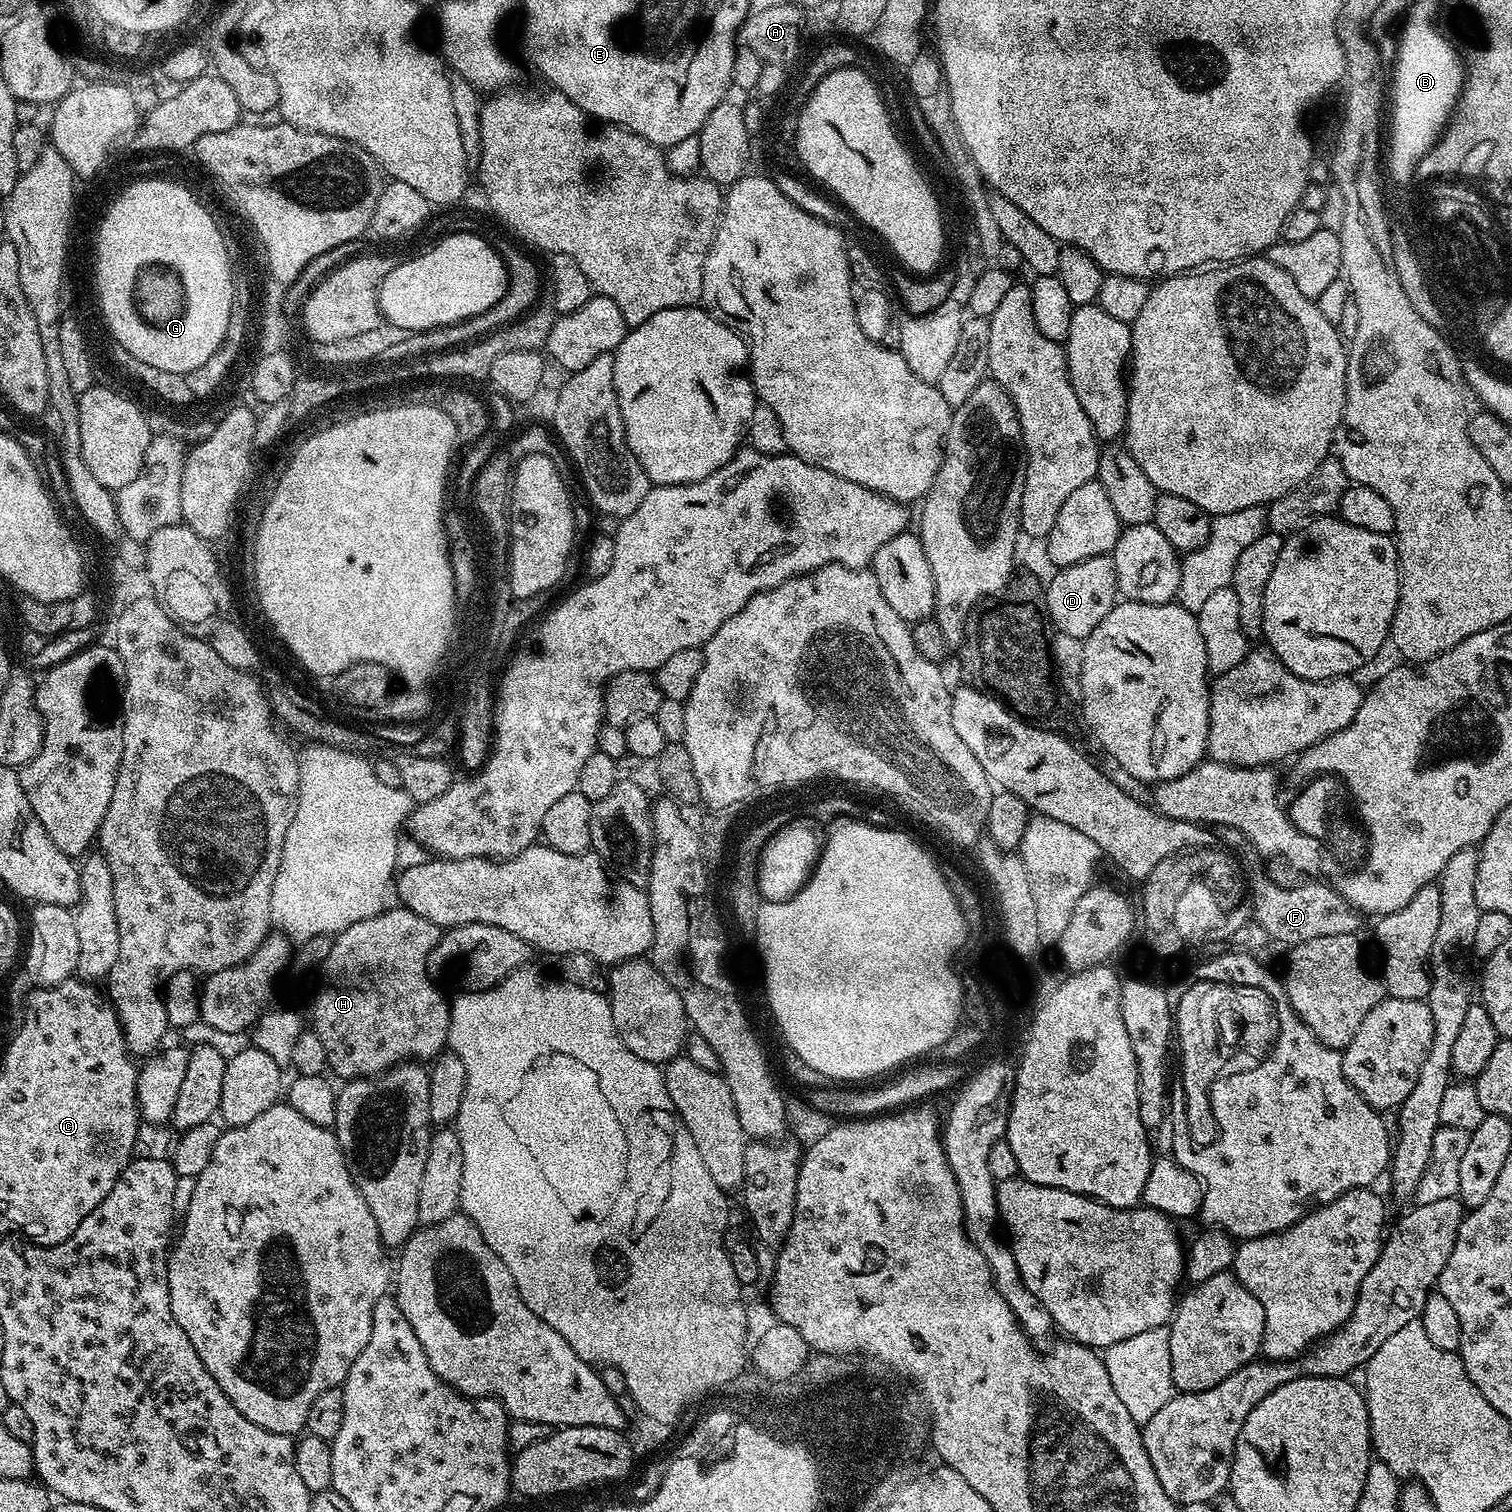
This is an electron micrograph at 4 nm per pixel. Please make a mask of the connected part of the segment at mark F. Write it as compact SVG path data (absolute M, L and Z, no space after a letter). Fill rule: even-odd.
M1252 860L1246 864L1246 876L1250 881L1250 900L1252 896L1252 916L1260 923L1260 928L1268 936L1273 936L1280 944L1291 946L1310 942L1312 938L1331 938L1334 934L1359 933L1361 913L1350 906L1335 887L1316 882L1300 882L1293 888L1275 884L1270 877L1264 876L1260 869L1261 861Z

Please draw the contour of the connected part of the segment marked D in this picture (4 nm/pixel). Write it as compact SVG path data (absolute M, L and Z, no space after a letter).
M1111 555L1095 556L1094 558L1086 558L1077 564L1071 564L1065 568L1057 568L1051 573L1052 581L1047 581L1044 590L1044 610L1047 619L1050 621L1051 627L1056 632L1062 634L1070 634L1070 638L1078 638L1085 640L1092 633L1094 626L1098 626L1098 622L1102 622L1102 618L1106 618L1106 614L1110 614L1112 607L1118 603L1118 589L1116 587L1116 571L1114 570L1114 562Z

